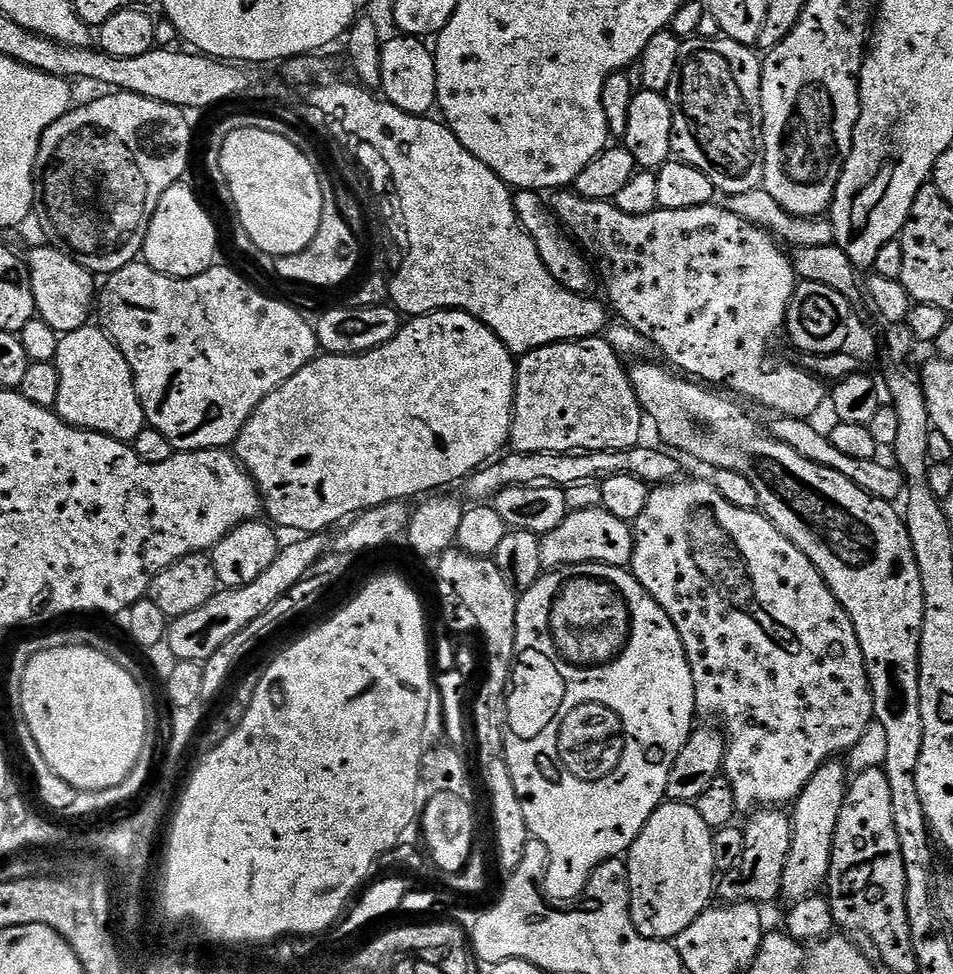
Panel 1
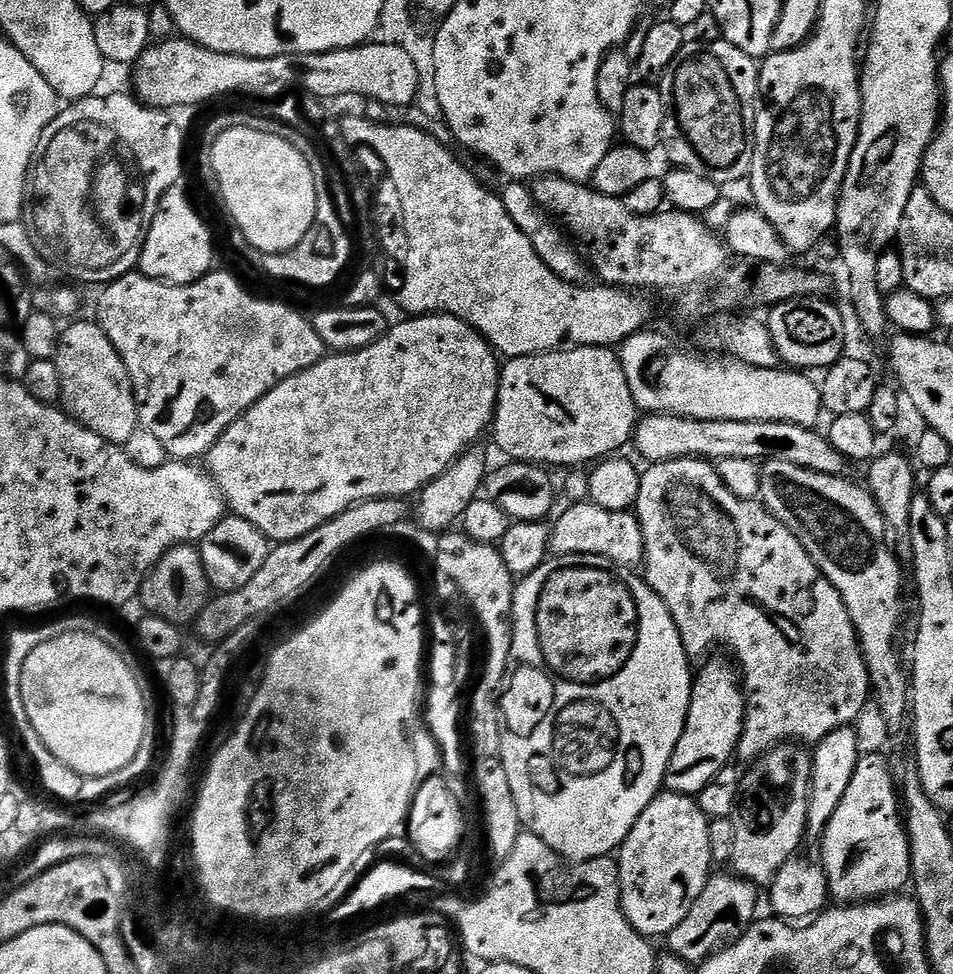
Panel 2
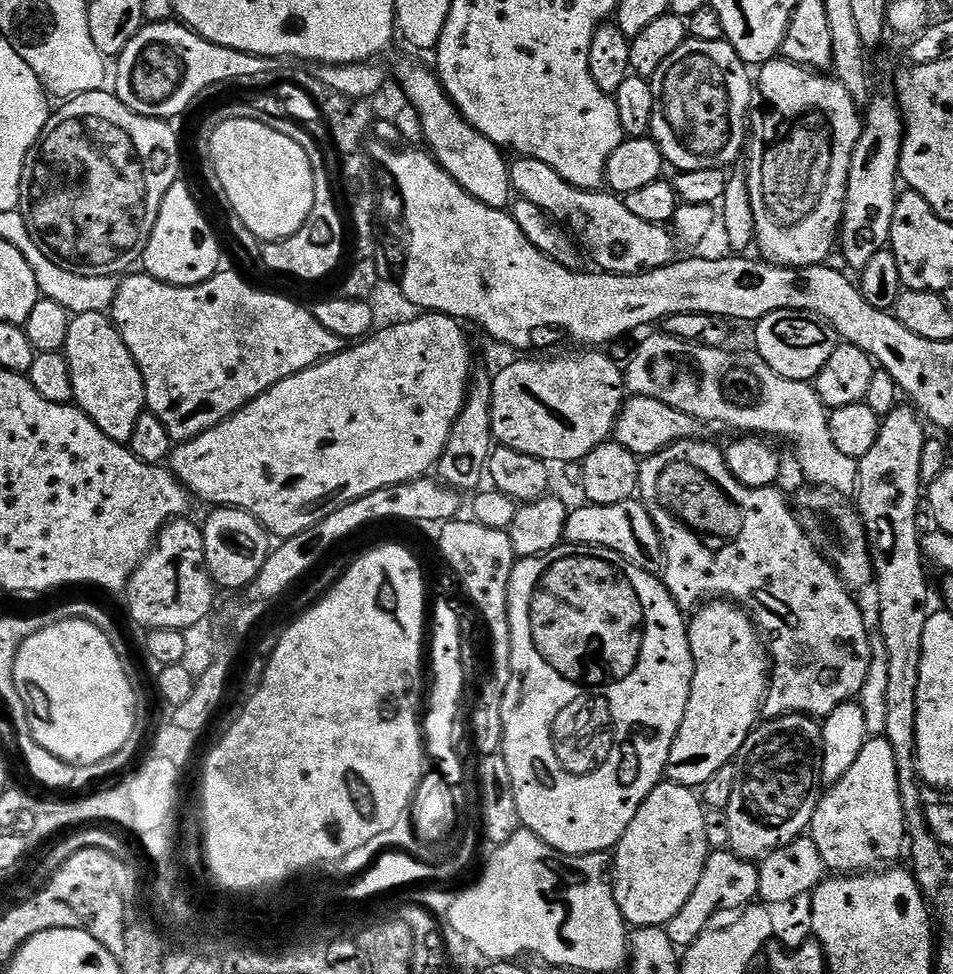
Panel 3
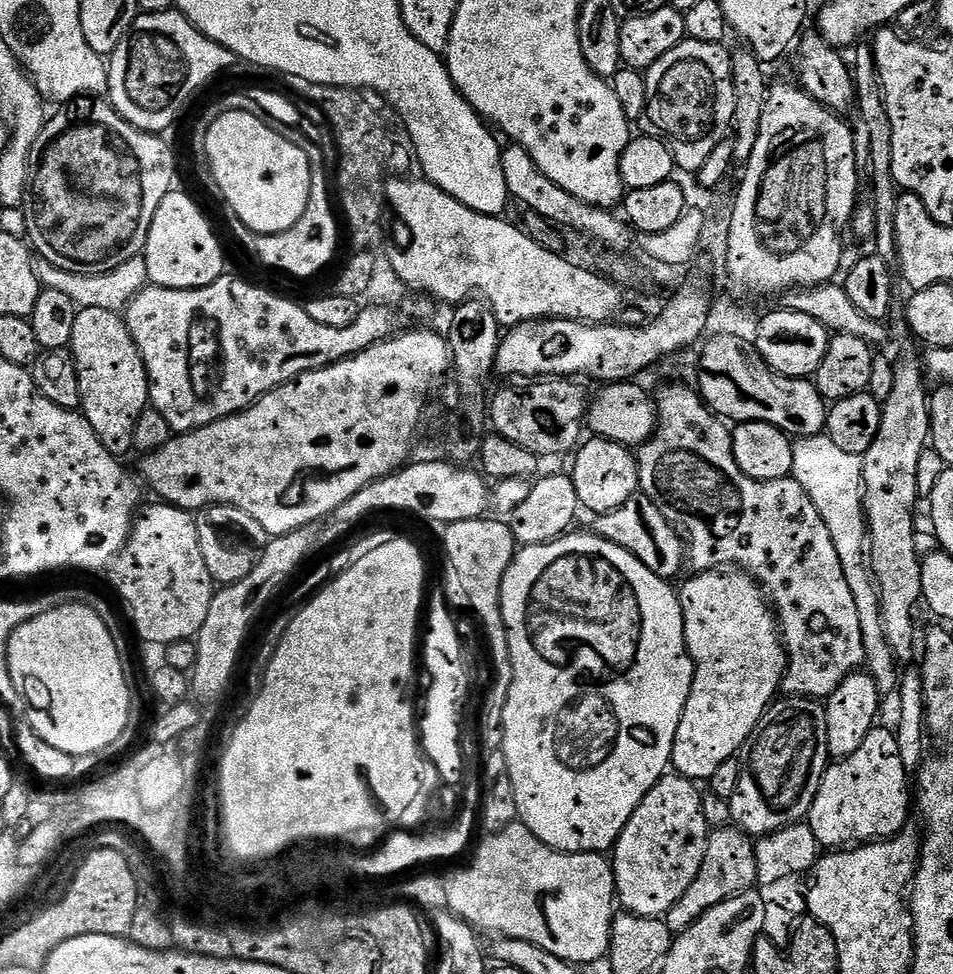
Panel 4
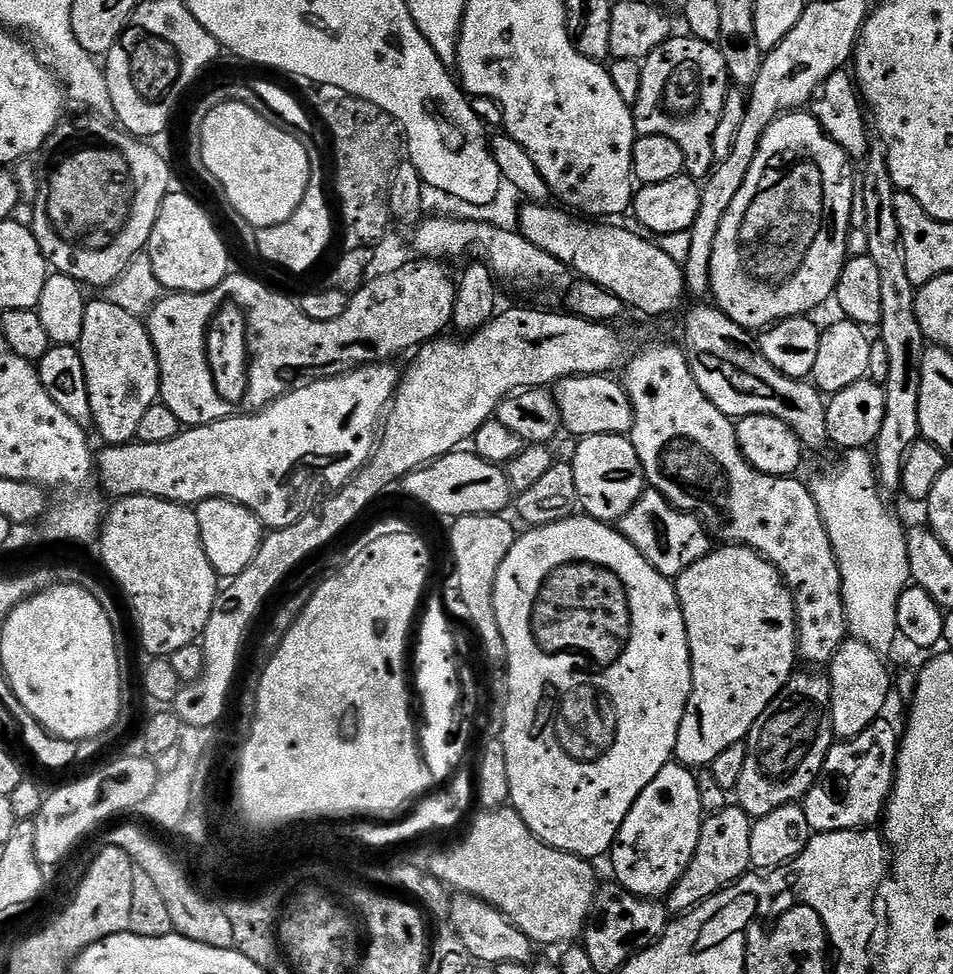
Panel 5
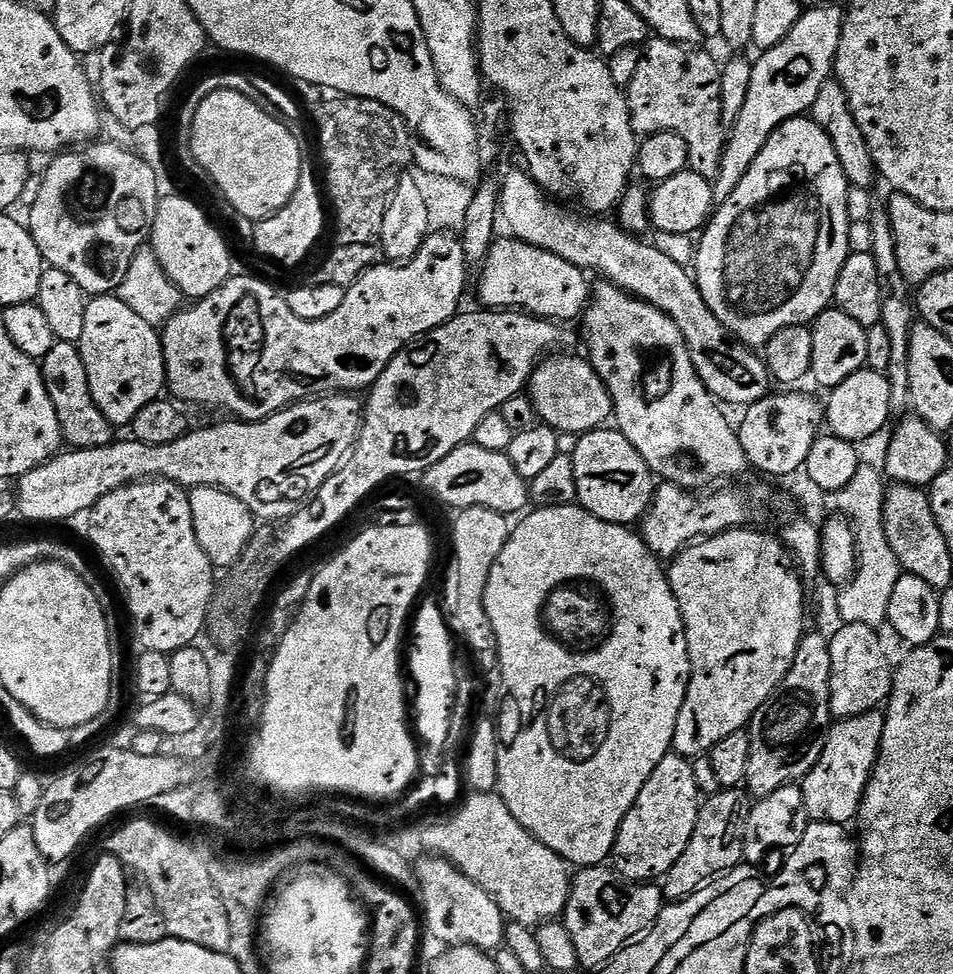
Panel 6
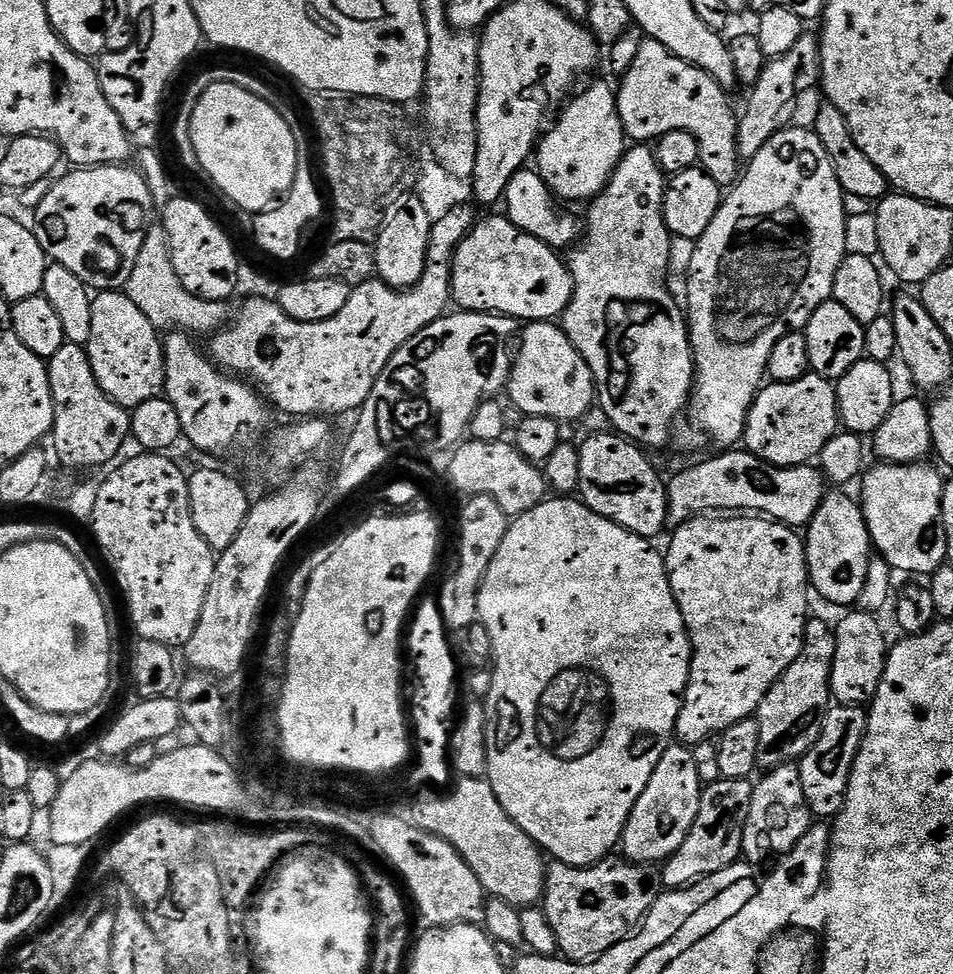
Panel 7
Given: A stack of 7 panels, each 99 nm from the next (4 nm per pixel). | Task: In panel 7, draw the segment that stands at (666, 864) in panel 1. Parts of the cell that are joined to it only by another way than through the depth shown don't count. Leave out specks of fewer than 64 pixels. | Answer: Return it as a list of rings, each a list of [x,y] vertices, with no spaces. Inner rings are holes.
[[[679,742],[669,744],[658,766],[654,766],[654,774],[650,774],[650,782],[646,782],[646,790],[642,790],[626,822],[622,837],[623,855],[633,864],[656,866],[669,860],[678,846],[686,842],[690,826],[694,826],[701,791],[700,775],[698,766],[694,766],[692,748]]]

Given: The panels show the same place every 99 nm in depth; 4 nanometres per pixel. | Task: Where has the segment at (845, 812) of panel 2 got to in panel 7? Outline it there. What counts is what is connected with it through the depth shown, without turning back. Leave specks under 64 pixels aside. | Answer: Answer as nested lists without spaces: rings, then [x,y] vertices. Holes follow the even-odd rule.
[[[836,704],[824,713],[822,734],[814,746],[798,762],[802,790],[806,794],[808,809],[816,818],[832,818],[844,807],[844,795],[850,782],[852,767],[858,750],[868,733],[868,713],[854,704]]]

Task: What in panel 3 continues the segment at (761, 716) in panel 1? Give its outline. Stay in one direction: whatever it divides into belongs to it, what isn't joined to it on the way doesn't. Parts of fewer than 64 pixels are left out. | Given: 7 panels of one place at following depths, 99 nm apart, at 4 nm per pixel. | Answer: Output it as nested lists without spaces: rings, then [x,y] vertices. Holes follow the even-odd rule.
[[[708,438],[680,440],[677,444],[663,448],[658,454],[647,457],[640,466],[640,487],[638,496],[648,506],[650,518],[654,518],[654,526],[658,526],[658,534],[664,543],[664,570],[662,579],[674,602],[682,610],[695,610],[705,602],[726,600],[741,608],[752,617],[761,637],[766,641],[770,657],[770,679],[768,695],[764,697],[763,715],[768,718],[789,716],[791,712],[800,712],[804,716],[823,718],[829,716],[838,706],[855,701],[862,690],[862,682],[866,682],[868,667],[872,661],[872,640],[868,636],[868,628],[864,625],[864,616],[858,605],[852,601],[853,593],[849,591],[840,573],[833,568],[829,560],[810,542],[810,538],[802,530],[793,505],[779,492],[779,487],[751,488],[742,486],[734,474],[730,474],[728,463],[722,448],[711,444]]]

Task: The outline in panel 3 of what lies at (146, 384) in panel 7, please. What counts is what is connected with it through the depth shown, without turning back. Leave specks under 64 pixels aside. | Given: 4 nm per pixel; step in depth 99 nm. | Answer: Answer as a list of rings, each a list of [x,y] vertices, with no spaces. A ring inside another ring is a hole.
[[[105,313],[82,314],[72,316],[70,330],[66,334],[63,354],[68,359],[70,366],[70,382],[72,383],[72,398],[75,407],[89,416],[90,419],[114,442],[127,445],[134,434],[134,425],[138,423],[138,418],[146,411],[146,401],[144,398],[144,379],[140,373],[140,368],[134,362],[126,342],[122,342],[120,331]]]

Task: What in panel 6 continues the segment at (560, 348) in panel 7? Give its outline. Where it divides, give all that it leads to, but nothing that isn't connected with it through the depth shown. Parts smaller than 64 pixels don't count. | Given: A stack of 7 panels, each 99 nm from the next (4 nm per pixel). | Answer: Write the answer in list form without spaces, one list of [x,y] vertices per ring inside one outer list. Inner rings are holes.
[[[552,354],[540,361],[532,372],[527,391],[541,421],[557,433],[573,436],[603,428],[613,419],[612,399],[602,378],[587,359],[568,354]]]

